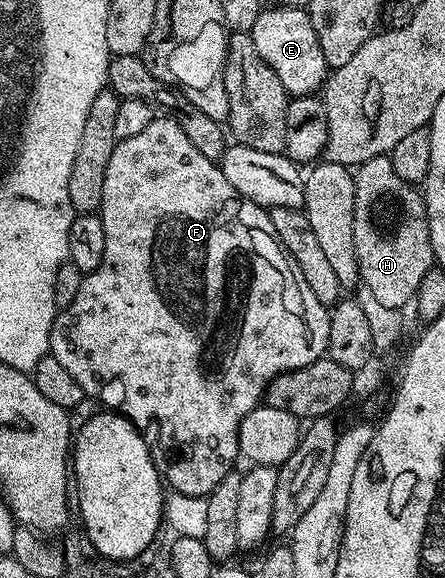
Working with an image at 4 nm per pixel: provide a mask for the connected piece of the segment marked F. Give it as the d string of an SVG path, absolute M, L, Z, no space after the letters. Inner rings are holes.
M155 117L144 130L136 133L136 137L119 139L114 144L112 157L108 160L108 173L104 173L104 197L100 208L106 234L104 257L95 271L83 274L80 293L76 293L72 305L61 308L54 316L50 354L60 361L60 365L64 365L64 369L68 369L68 373L72 373L72 377L76 377L89 398L91 395L99 399L103 408L117 411L139 429L150 427L148 435L154 446L152 458L171 492L179 491L188 497L205 497L235 466L234 458L237 460L240 455L238 426L254 407L263 402L266 386L278 375L292 369L304 369L304 365L312 365L312 361L326 355L330 313L327 308L318 305L316 297L304 290L294 264L274 231L269 210L236 193L236 189L228 185L228 177L224 177L221 166L215 160L204 157L204 153L188 141L188 133L180 129L177 118L169 118Z

